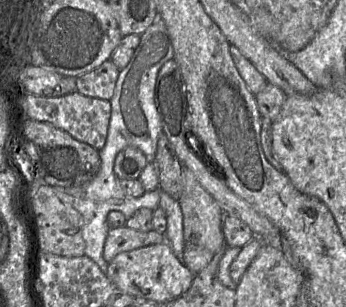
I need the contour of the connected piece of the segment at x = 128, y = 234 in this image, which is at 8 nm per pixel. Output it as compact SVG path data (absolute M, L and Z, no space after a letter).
M126 225L110 228L104 245L104 259L110 263L118 254L165 242L165 235L154 230L139 232Z

